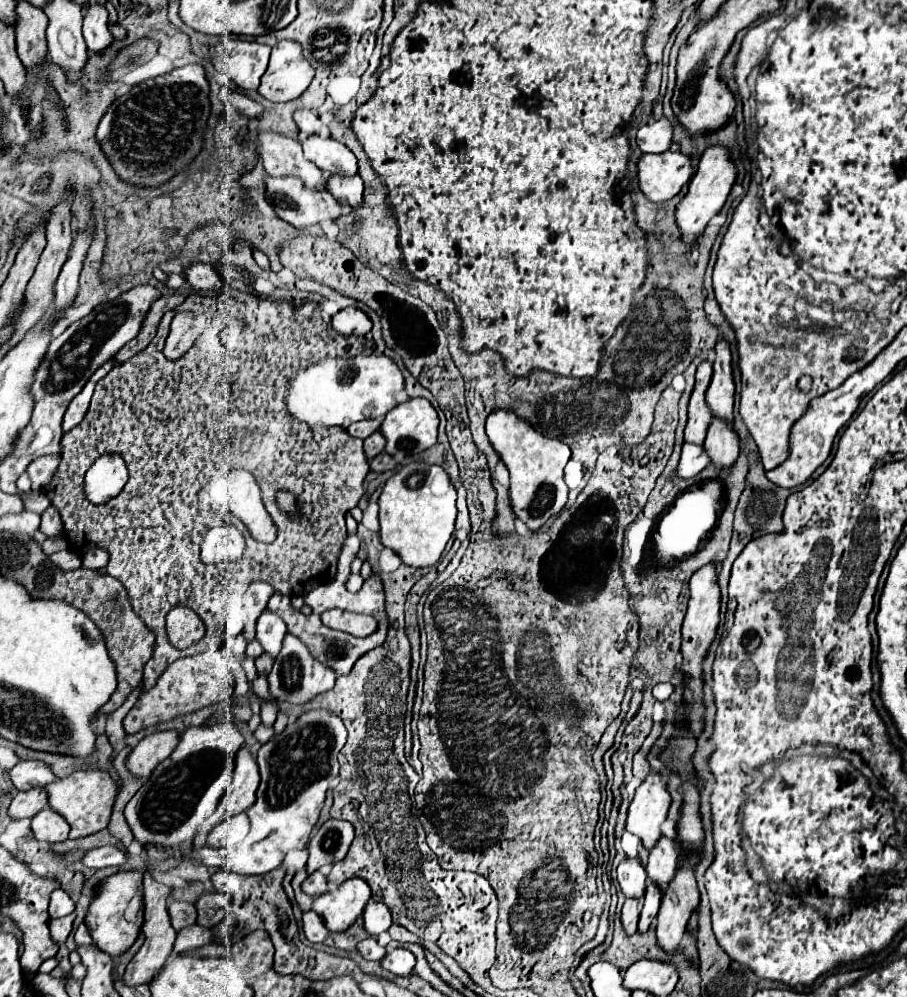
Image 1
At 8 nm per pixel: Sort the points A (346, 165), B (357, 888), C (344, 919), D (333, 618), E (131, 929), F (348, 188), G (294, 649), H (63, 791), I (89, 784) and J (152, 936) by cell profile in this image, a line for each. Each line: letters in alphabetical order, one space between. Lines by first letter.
A
B C
D
E
F
G
H I
J

